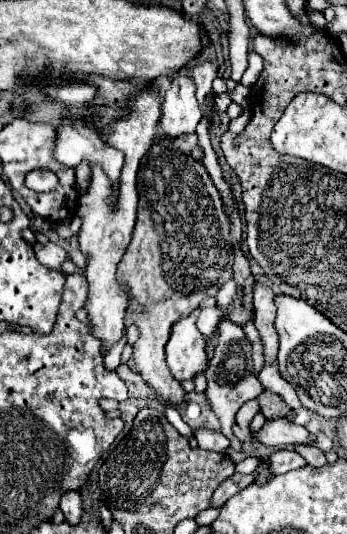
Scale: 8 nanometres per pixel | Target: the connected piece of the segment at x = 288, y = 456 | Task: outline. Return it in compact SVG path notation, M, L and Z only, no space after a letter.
M294 450L272 452L266 460L268 460L268 470L272 474L286 474L290 470L296 470L296 468L304 468L306 466L306 460L298 452L294 452Z

